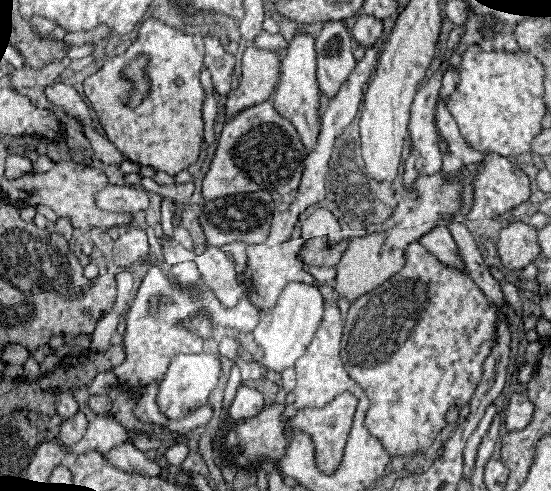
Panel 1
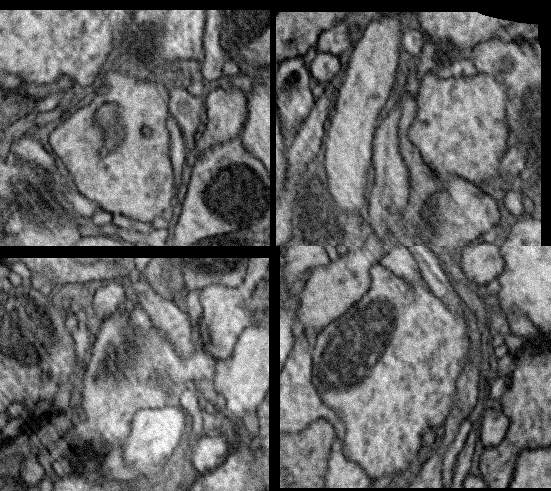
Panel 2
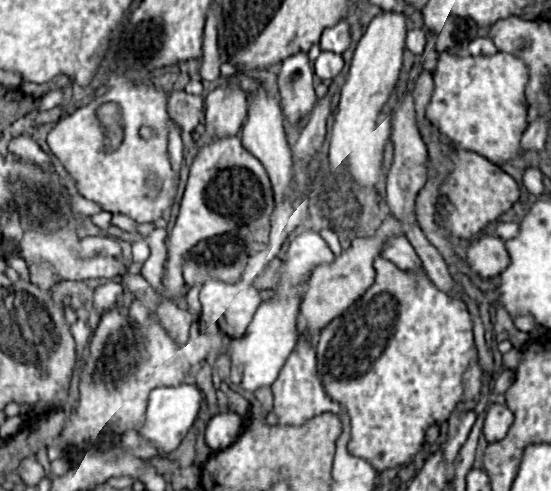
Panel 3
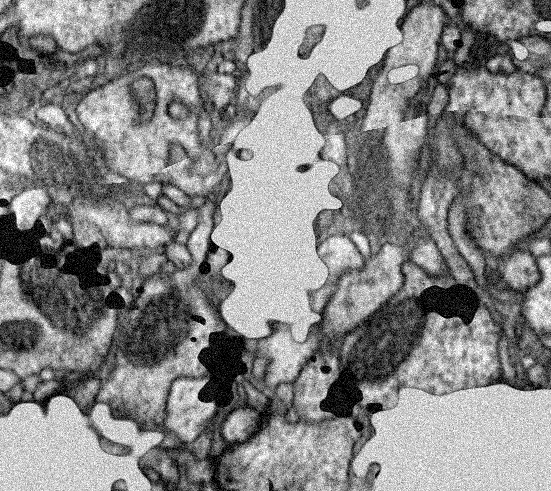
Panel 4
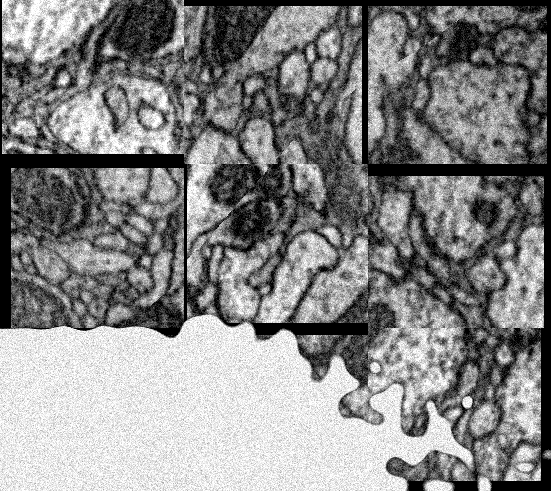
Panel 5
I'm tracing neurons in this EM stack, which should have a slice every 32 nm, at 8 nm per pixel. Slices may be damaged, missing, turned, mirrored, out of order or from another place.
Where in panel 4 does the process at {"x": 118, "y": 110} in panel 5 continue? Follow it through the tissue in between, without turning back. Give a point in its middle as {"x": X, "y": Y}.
{"x": 145, "y": 93}

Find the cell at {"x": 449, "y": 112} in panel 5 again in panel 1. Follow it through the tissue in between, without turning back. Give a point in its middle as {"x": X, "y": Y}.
{"x": 499, "y": 104}

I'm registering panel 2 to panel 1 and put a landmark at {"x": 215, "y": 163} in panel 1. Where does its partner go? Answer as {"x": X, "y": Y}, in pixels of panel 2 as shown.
{"x": 187, "y": 207}

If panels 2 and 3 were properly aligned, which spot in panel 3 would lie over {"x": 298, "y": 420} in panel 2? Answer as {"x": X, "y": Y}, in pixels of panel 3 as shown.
{"x": 302, "y": 415}

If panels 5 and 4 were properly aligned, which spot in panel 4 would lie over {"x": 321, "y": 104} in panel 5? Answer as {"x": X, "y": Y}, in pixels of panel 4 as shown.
{"x": 358, "y": 90}

